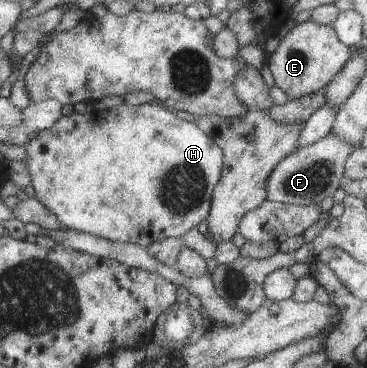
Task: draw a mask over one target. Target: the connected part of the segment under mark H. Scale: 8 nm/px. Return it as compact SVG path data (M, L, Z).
M156 102L64 115L25 147L37 199L69 229L146 248L159 240L178 238L203 221L210 211L211 189L222 173L223 150L217 143L194 123L181 120L166 105Z

